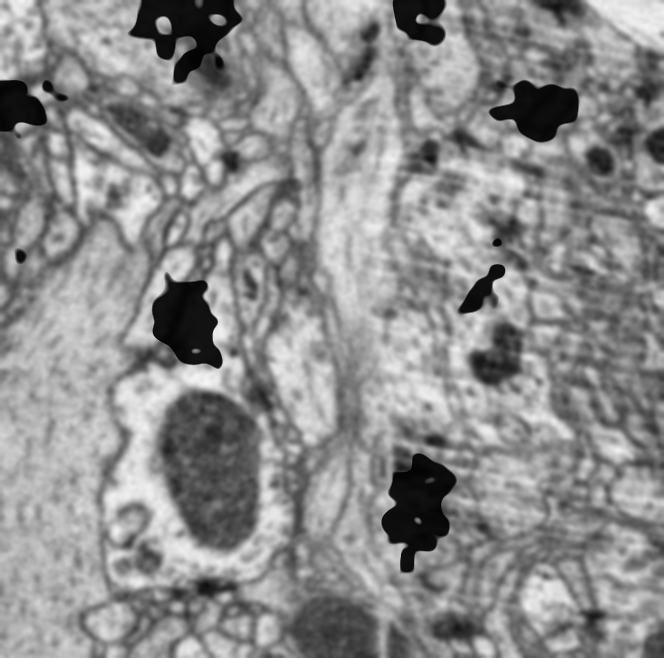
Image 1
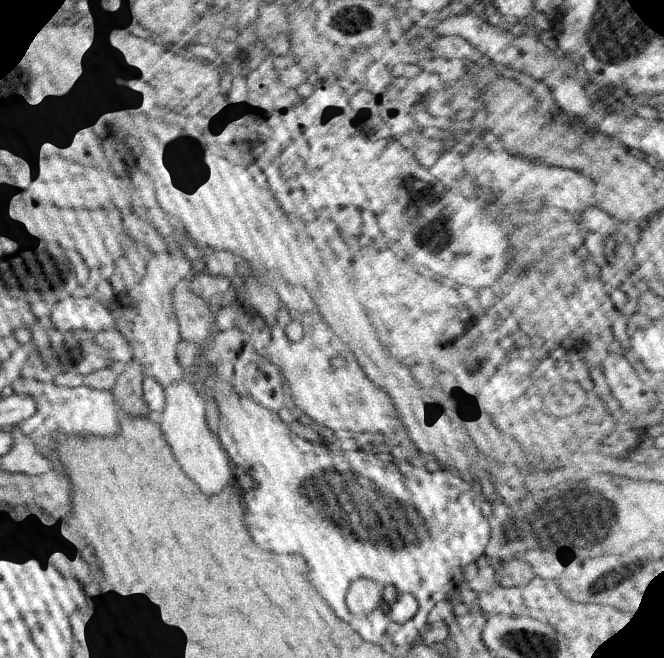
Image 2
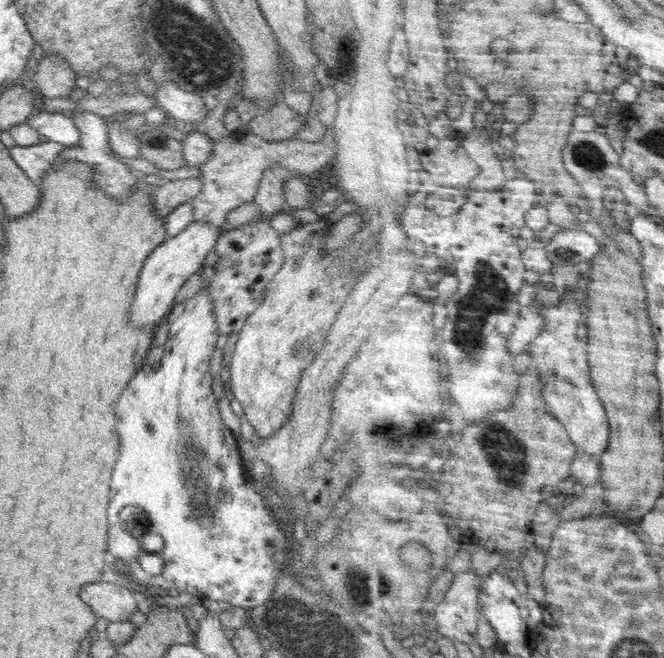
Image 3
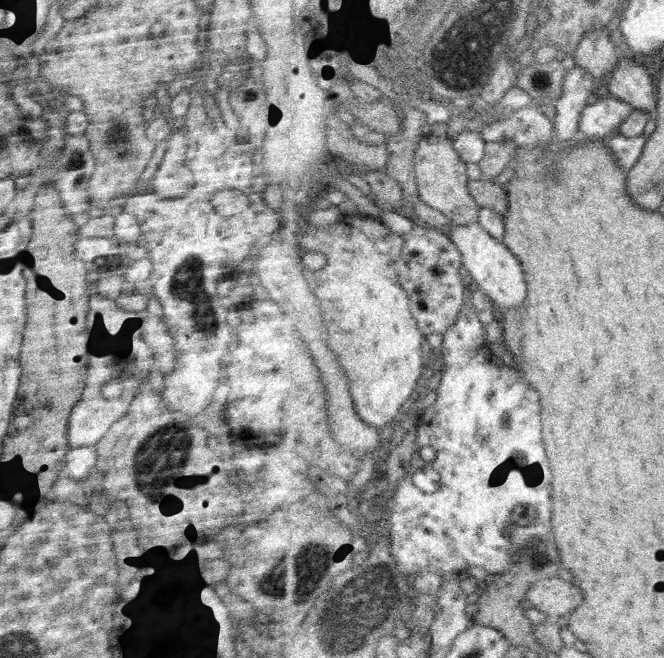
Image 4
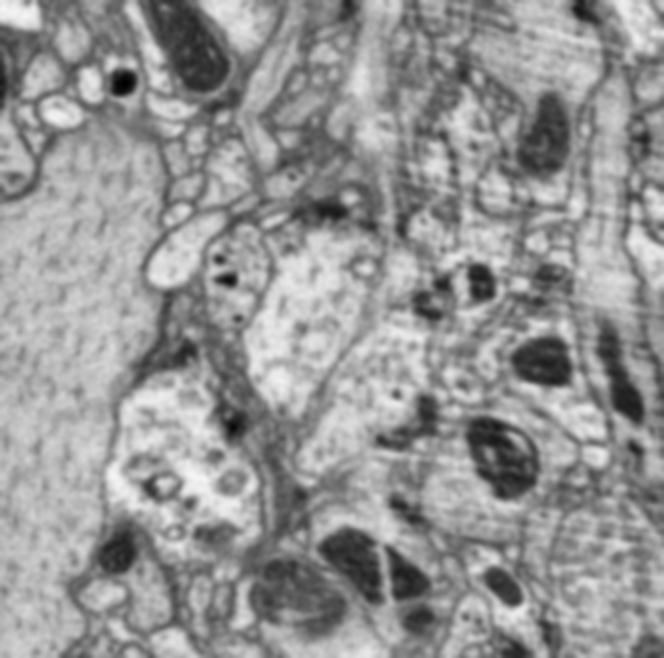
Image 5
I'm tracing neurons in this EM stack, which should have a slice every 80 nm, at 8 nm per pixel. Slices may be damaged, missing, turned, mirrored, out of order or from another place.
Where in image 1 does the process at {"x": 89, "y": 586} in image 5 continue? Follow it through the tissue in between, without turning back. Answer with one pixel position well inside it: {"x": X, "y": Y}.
{"x": 113, "y": 623}

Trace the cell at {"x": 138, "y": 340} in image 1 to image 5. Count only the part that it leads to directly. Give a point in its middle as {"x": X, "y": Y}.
{"x": 179, "y": 257}

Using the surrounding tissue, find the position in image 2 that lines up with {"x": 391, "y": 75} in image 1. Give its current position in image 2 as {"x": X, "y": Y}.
{"x": 163, "y": 136}

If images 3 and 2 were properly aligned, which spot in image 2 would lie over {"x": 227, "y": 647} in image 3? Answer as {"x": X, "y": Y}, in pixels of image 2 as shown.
{"x": 501, "y": 590}

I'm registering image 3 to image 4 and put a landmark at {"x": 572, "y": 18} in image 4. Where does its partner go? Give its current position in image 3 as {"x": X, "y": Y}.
{"x": 77, "y": 31}

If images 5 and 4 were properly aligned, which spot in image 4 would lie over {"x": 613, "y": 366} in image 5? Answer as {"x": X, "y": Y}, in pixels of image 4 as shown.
{"x": 58, "y": 363}

